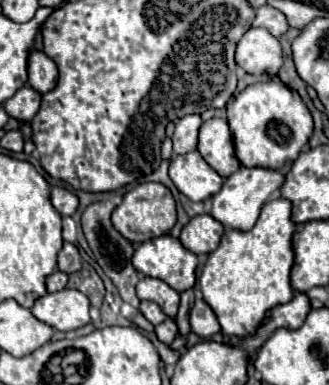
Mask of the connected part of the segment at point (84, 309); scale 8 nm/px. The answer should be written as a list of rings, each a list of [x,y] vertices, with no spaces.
[[[62,289],[56,293],[46,293],[30,309],[32,315],[48,323],[58,331],[74,331],[90,323],[90,303],[84,293],[78,289]]]

